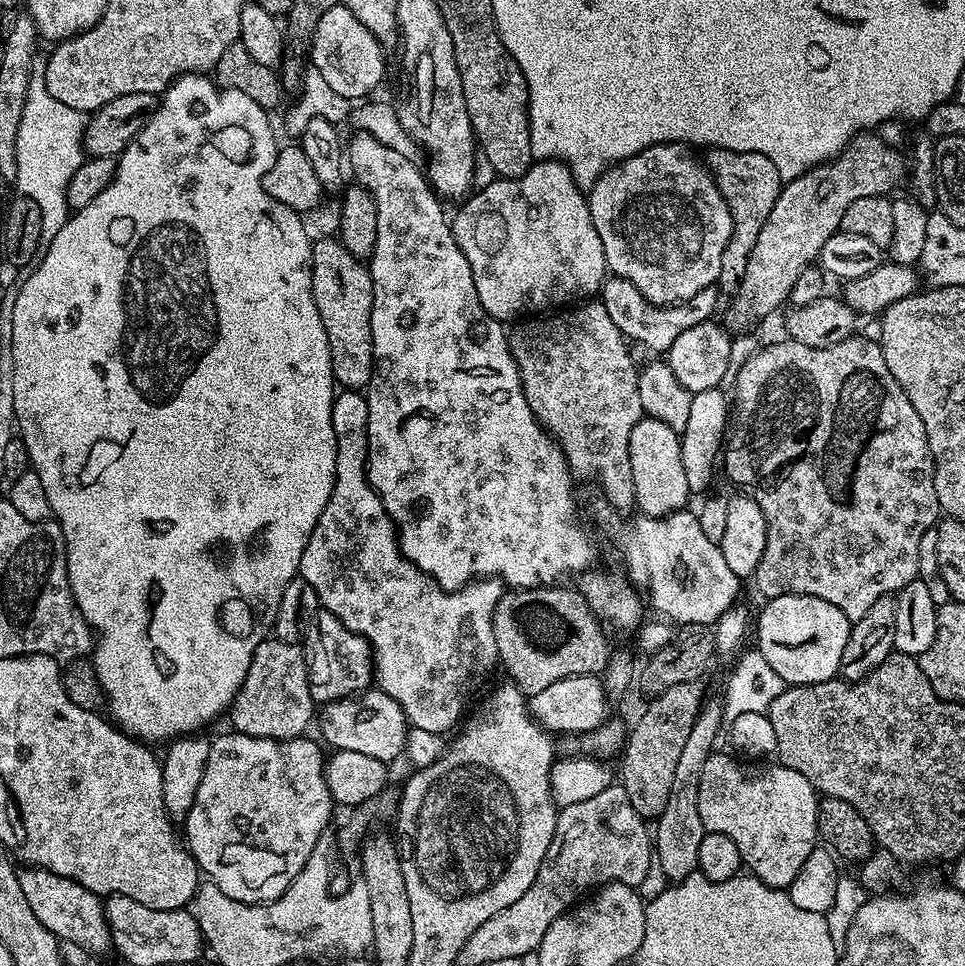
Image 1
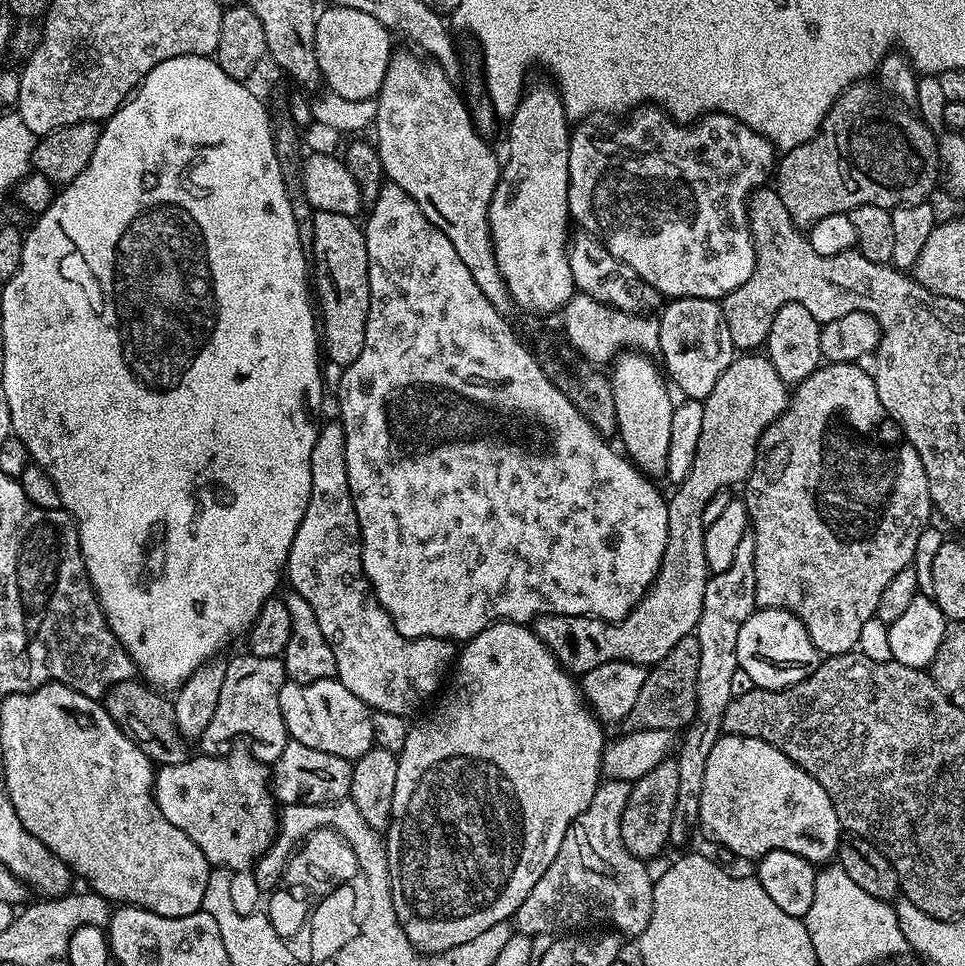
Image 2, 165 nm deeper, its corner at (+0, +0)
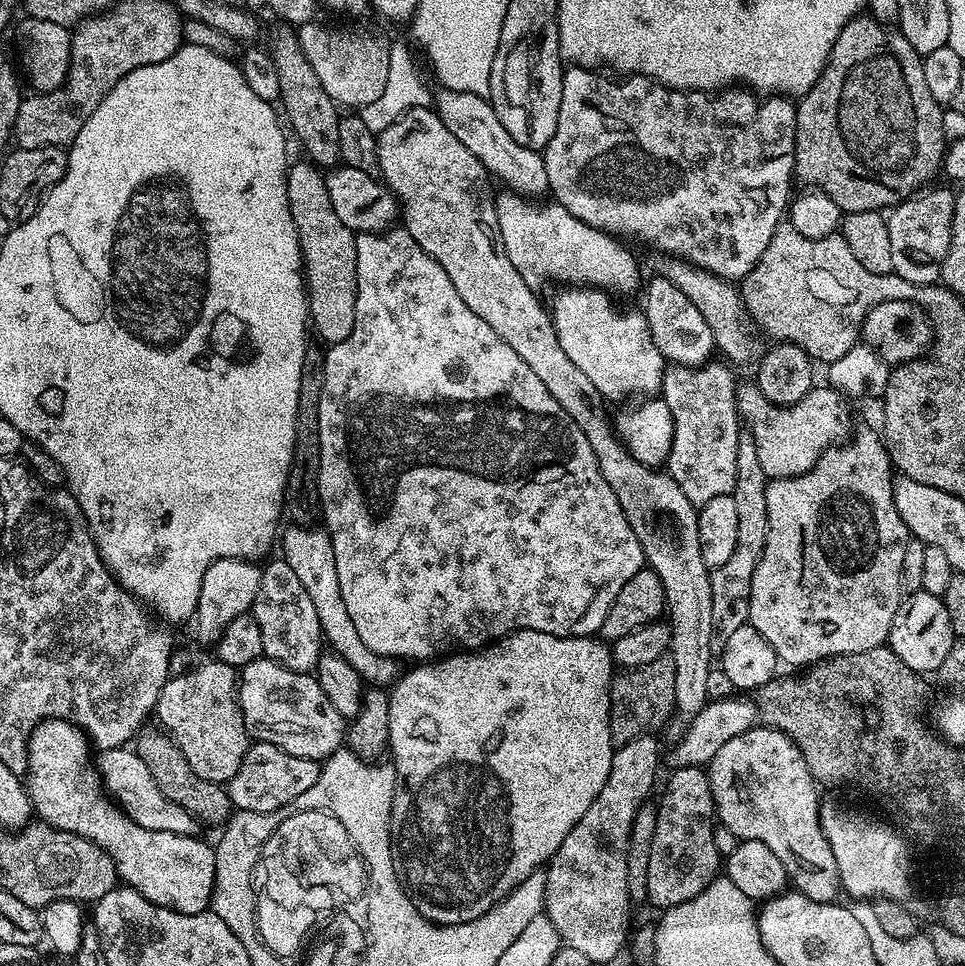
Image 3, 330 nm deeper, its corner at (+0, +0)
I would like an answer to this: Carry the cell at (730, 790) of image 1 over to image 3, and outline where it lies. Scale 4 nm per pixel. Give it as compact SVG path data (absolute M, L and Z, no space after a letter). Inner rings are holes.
M757 726L738 738L730 738L718 754L706 765L712 801L716 807L716 820L730 830L739 841L763 842L782 858L789 877L794 881L795 891L814 902L831 904L841 891L840 871L834 862L834 852L830 850L824 831L820 829L821 801L816 800L818 785L813 780L798 746L789 736L773 728Z

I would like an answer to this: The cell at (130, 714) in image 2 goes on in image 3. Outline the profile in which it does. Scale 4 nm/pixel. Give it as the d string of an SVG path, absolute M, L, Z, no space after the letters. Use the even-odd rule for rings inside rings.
M156 726L145 727L135 737L134 750L142 758L142 762L146 762L146 770L150 770L154 782L158 782L158 790L162 790L162 794L166 794L170 802L178 802L178 806L182 806L182 810L186 810L201 825L220 826L232 815L234 807L227 791L206 778L198 778L198 774L190 770L190 762L186 762L182 750L178 750L167 732Z

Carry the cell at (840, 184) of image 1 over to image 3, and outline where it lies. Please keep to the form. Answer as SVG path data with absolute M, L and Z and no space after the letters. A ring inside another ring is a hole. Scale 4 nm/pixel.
M861 14L855 20L848 21L842 34L838 34L838 38L832 44L828 61L818 82L814 82L812 89L799 97L796 104L795 179L799 183L801 180L804 186L815 186L830 198L834 198L834 202L844 214L888 210L899 204L901 200L906 200L909 196L919 193L925 186L931 185L935 181L932 179L935 178L936 172L938 176L944 162L946 139L942 130L942 118L945 109L938 102L934 102L934 97L930 95L930 89L926 87L926 78L922 74L923 65L923 59L916 53L914 46L910 46L910 42L906 42L904 35L895 27L879 24L868 14Z

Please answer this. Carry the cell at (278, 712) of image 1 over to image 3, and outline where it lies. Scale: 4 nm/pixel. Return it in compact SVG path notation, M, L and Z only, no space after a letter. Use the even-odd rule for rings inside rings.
M215 658L209 664L189 667L188 671L173 675L162 686L162 694L158 694L158 702L154 709L154 720L168 737L182 750L186 762L190 762L190 770L198 774L198 778L206 778L210 782L224 786L237 774L242 765L243 756L250 745L248 727L240 713L238 699L238 672L229 664Z

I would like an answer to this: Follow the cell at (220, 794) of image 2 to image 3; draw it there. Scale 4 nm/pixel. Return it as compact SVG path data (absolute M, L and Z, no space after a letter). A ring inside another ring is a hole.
M128 746L106 748L99 755L98 776L107 795L135 824L146 830L162 830L183 836L197 835L198 821L186 810L182 810L182 806L178 806L178 802L170 802L170 798L166 798L166 794L162 794L162 790L158 790L158 782L154 782L150 770L146 770L146 762L142 762L142 758L135 750Z

